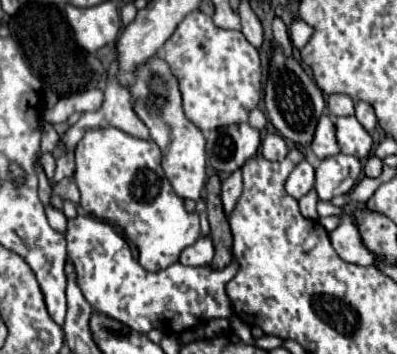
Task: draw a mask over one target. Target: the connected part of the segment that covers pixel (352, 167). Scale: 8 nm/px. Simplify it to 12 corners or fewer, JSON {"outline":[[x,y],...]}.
{"outline":[[332,155],[316,165],[318,199],[346,195],[362,171],[352,155]]}

